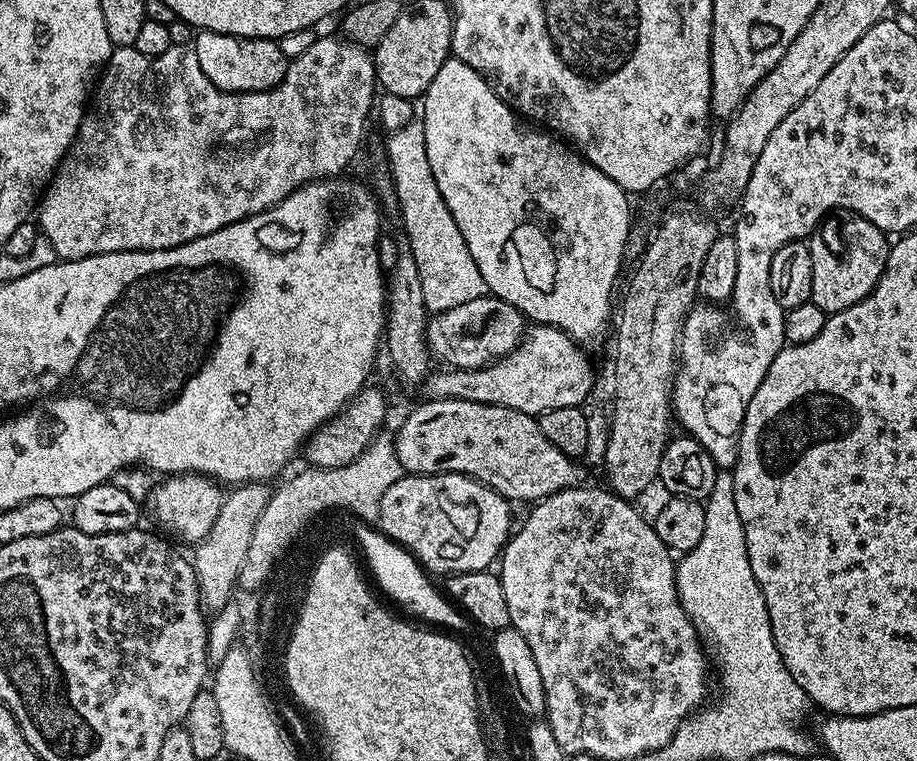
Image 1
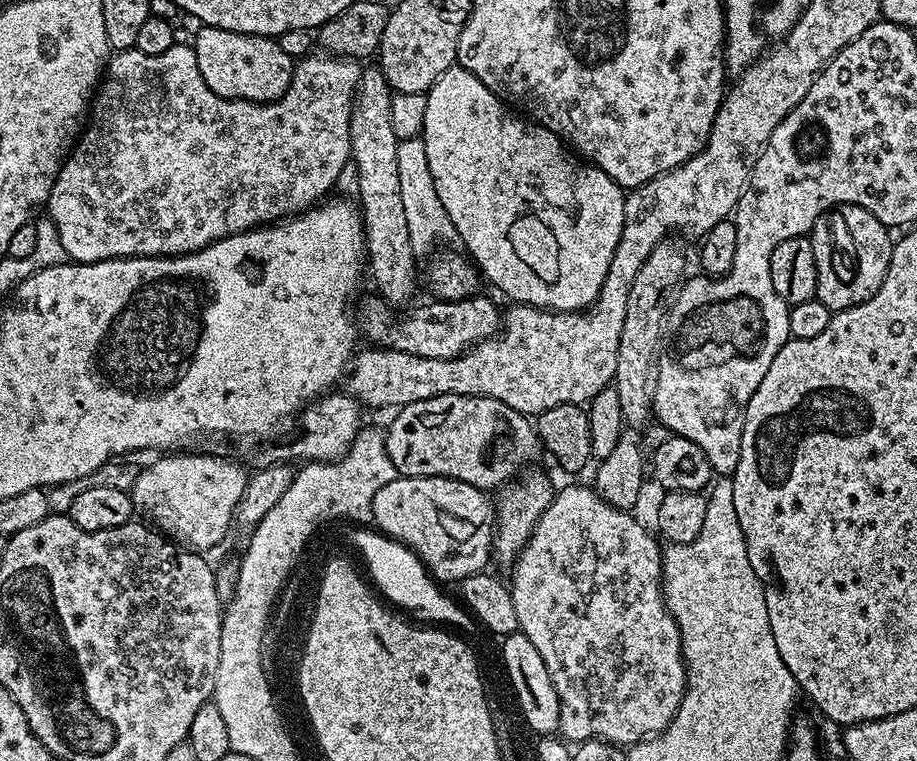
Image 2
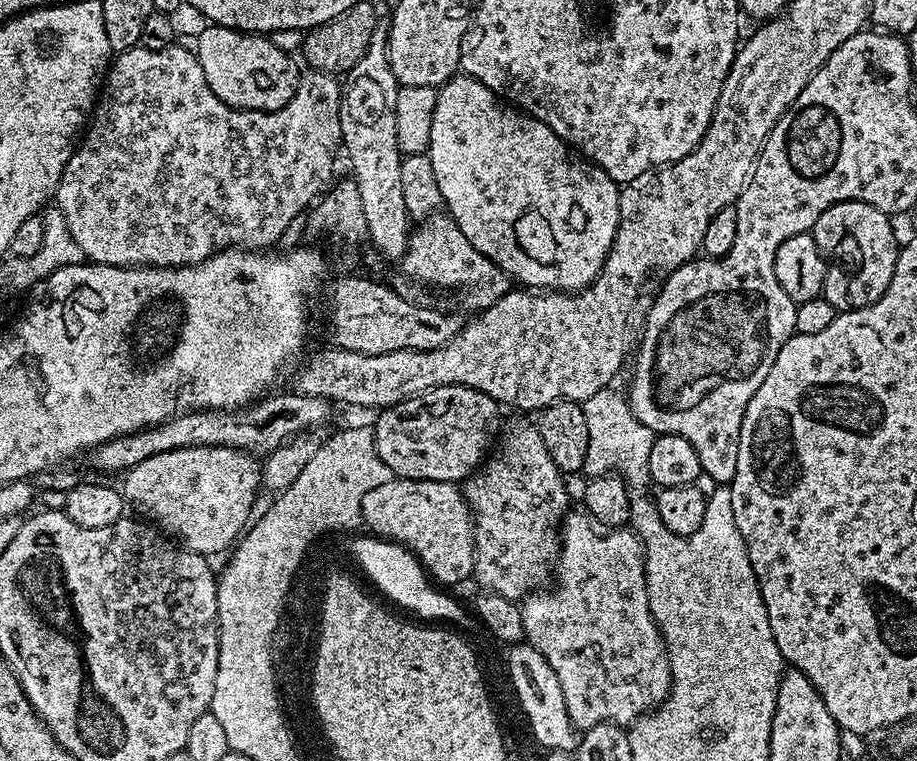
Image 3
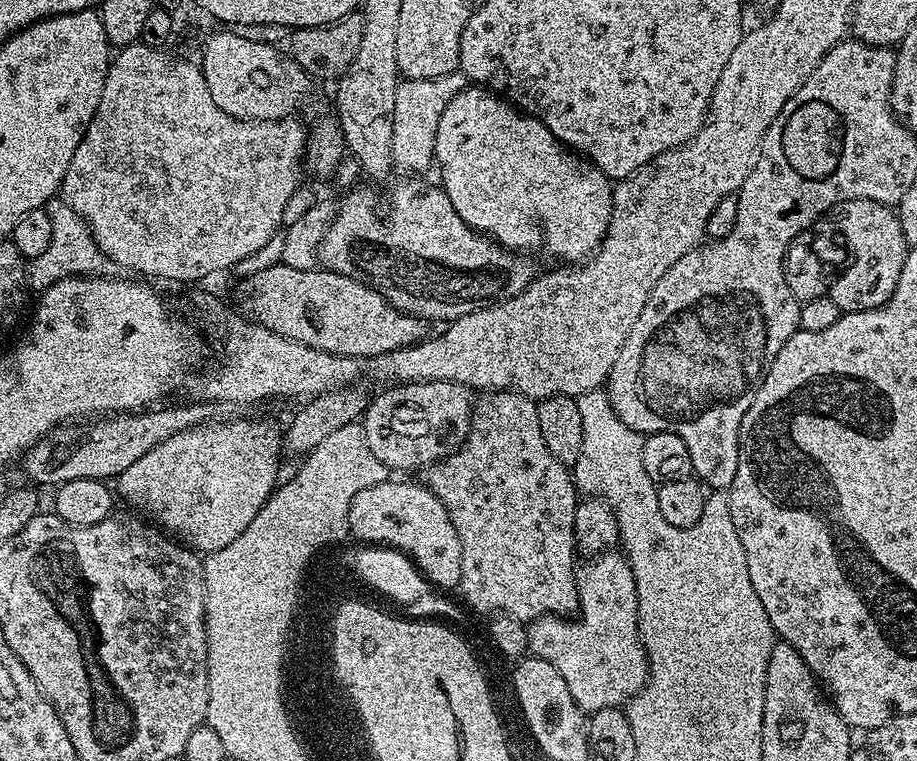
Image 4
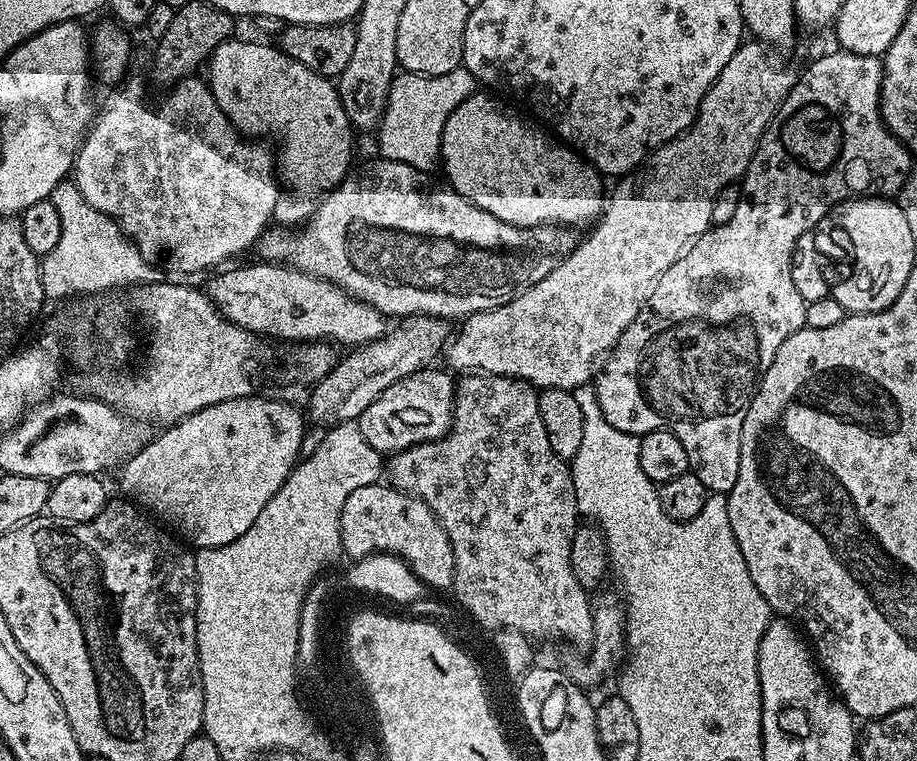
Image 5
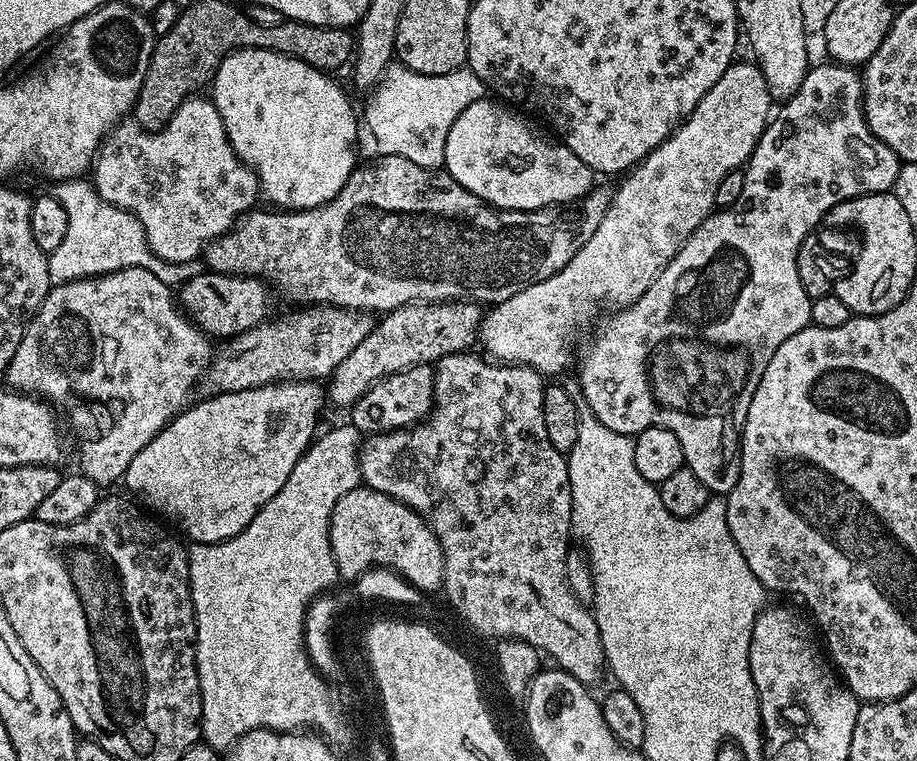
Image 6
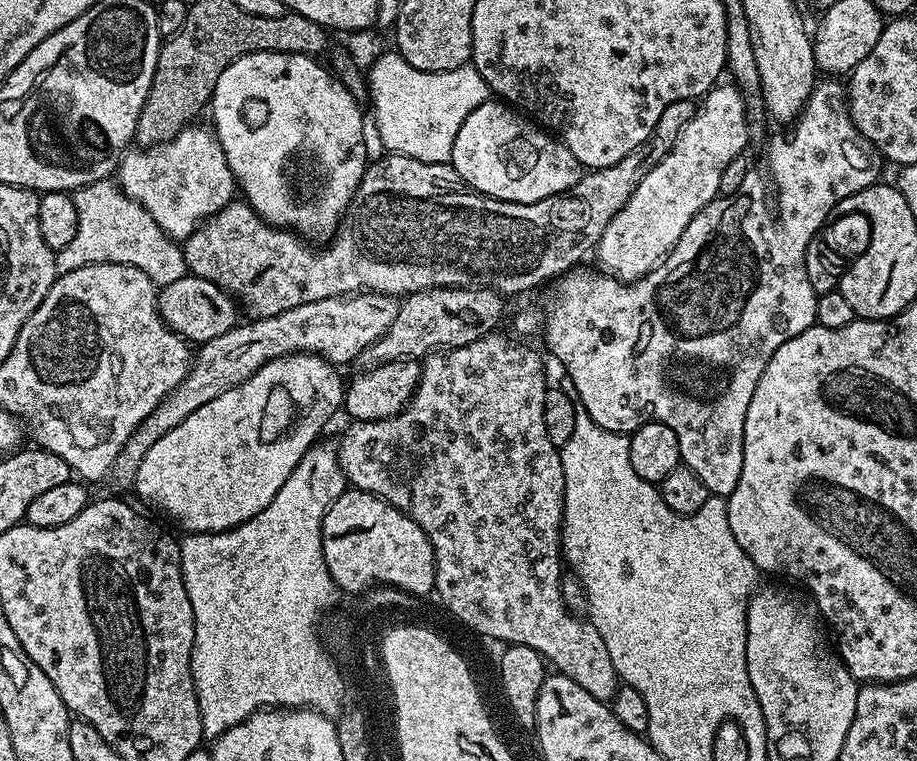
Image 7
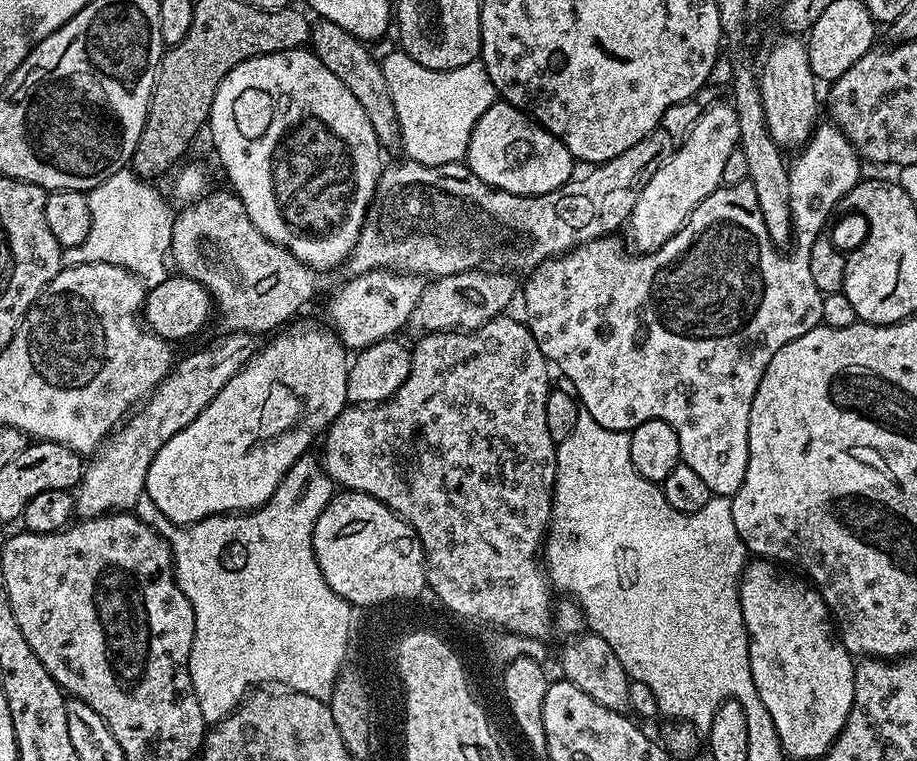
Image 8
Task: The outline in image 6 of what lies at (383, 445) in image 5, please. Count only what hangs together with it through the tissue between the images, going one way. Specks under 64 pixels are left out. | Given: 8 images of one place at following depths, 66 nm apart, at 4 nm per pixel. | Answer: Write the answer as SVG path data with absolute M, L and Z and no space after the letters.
M419 364L376 381L366 394L362 394L360 401L352 405L350 422L362 434L393 432L420 423L432 411L435 377L432 364Z

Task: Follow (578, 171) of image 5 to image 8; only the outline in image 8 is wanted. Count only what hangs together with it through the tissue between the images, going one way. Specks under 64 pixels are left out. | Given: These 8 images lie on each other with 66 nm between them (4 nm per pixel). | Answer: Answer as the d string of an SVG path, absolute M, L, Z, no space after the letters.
M503 102L492 104L490 110L478 118L470 134L466 163L482 182L515 196L541 196L553 192L574 176L574 161L564 143L540 127L531 116Z

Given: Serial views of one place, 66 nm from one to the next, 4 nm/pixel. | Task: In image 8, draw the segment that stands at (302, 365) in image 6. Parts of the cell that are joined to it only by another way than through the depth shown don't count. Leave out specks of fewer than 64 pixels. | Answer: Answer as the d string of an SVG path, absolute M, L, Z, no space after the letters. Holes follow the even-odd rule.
M377 270L361 272L351 278L353 280L337 294L336 301L328 308L331 327L345 349L359 350L379 340L395 337L399 328L408 328L408 320L414 306L418 306L426 285L421 277ZM228 332L221 340L192 352L175 361L171 372L168 373L156 391L143 401L117 427L116 431L100 445L98 451L87 461L83 469L78 487L75 489L76 497L75 515L80 518L90 516L107 516L110 512L126 512L135 509L145 495L146 474L150 462L154 462L154 454L178 434L242 370L242 366L258 351L251 332Z

